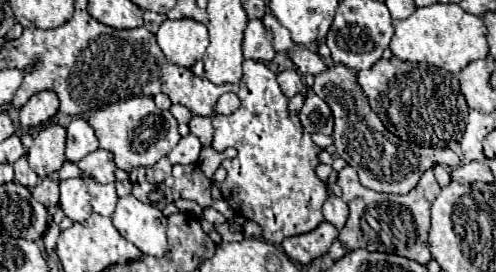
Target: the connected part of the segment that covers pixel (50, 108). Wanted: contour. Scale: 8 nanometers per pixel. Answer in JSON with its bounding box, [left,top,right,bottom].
[19,90,59,128]

